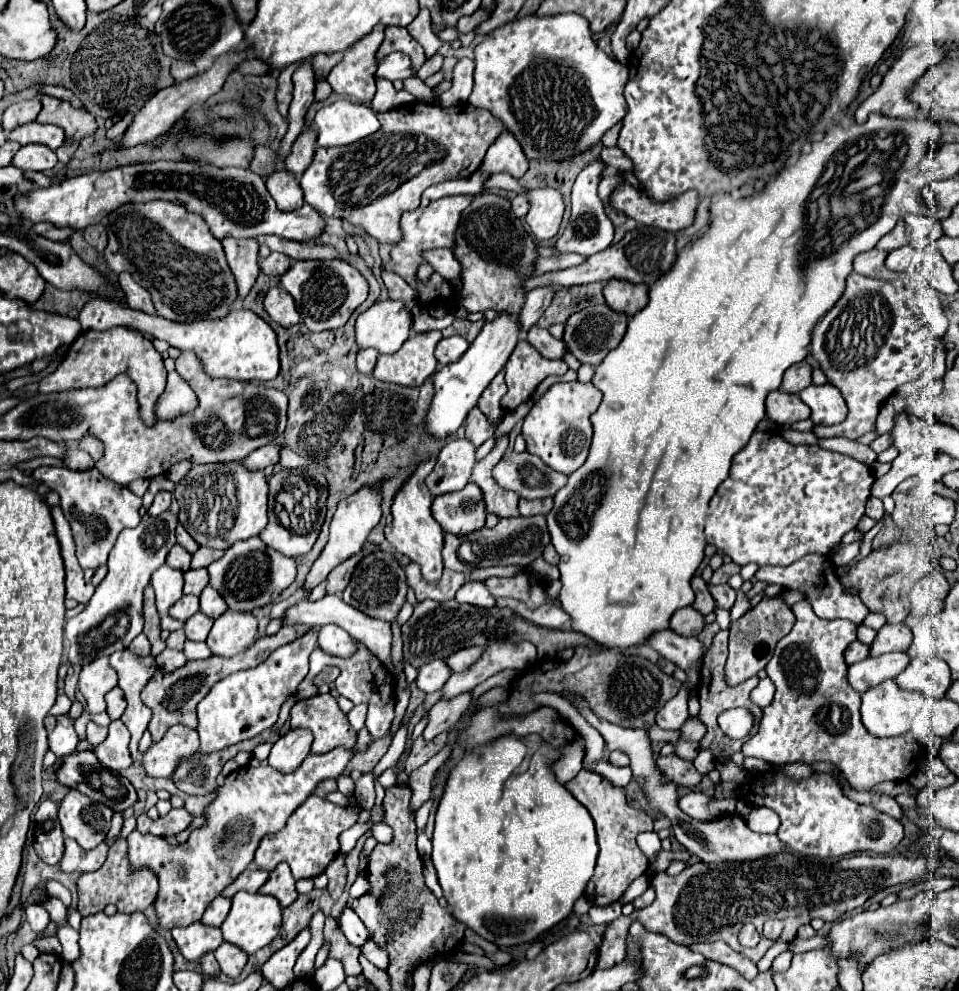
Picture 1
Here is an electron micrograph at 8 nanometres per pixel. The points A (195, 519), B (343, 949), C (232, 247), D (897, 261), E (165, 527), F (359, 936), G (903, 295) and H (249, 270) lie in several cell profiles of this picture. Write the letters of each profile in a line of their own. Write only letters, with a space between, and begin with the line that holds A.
A
B
C H
D
E
F
G

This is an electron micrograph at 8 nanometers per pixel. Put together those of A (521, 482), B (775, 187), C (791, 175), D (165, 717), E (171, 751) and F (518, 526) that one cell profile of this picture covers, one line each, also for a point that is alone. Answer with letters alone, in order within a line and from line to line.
A
B C
D
E
F

